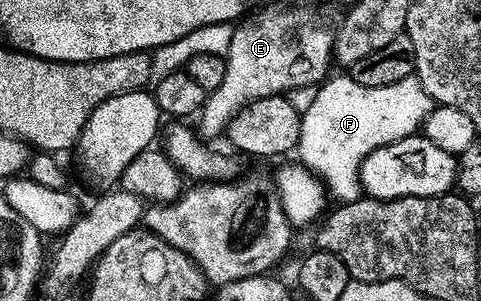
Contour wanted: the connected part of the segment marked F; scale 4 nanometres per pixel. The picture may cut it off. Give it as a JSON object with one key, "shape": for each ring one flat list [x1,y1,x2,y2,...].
{"shape":[[415,74,386,87,364,87,349,75,334,75,317,88,313,103,301,114,296,153,301,157,301,164,323,181,335,202,356,201,364,193,360,166,366,156,382,146,415,134,433,108,434,102]]}

